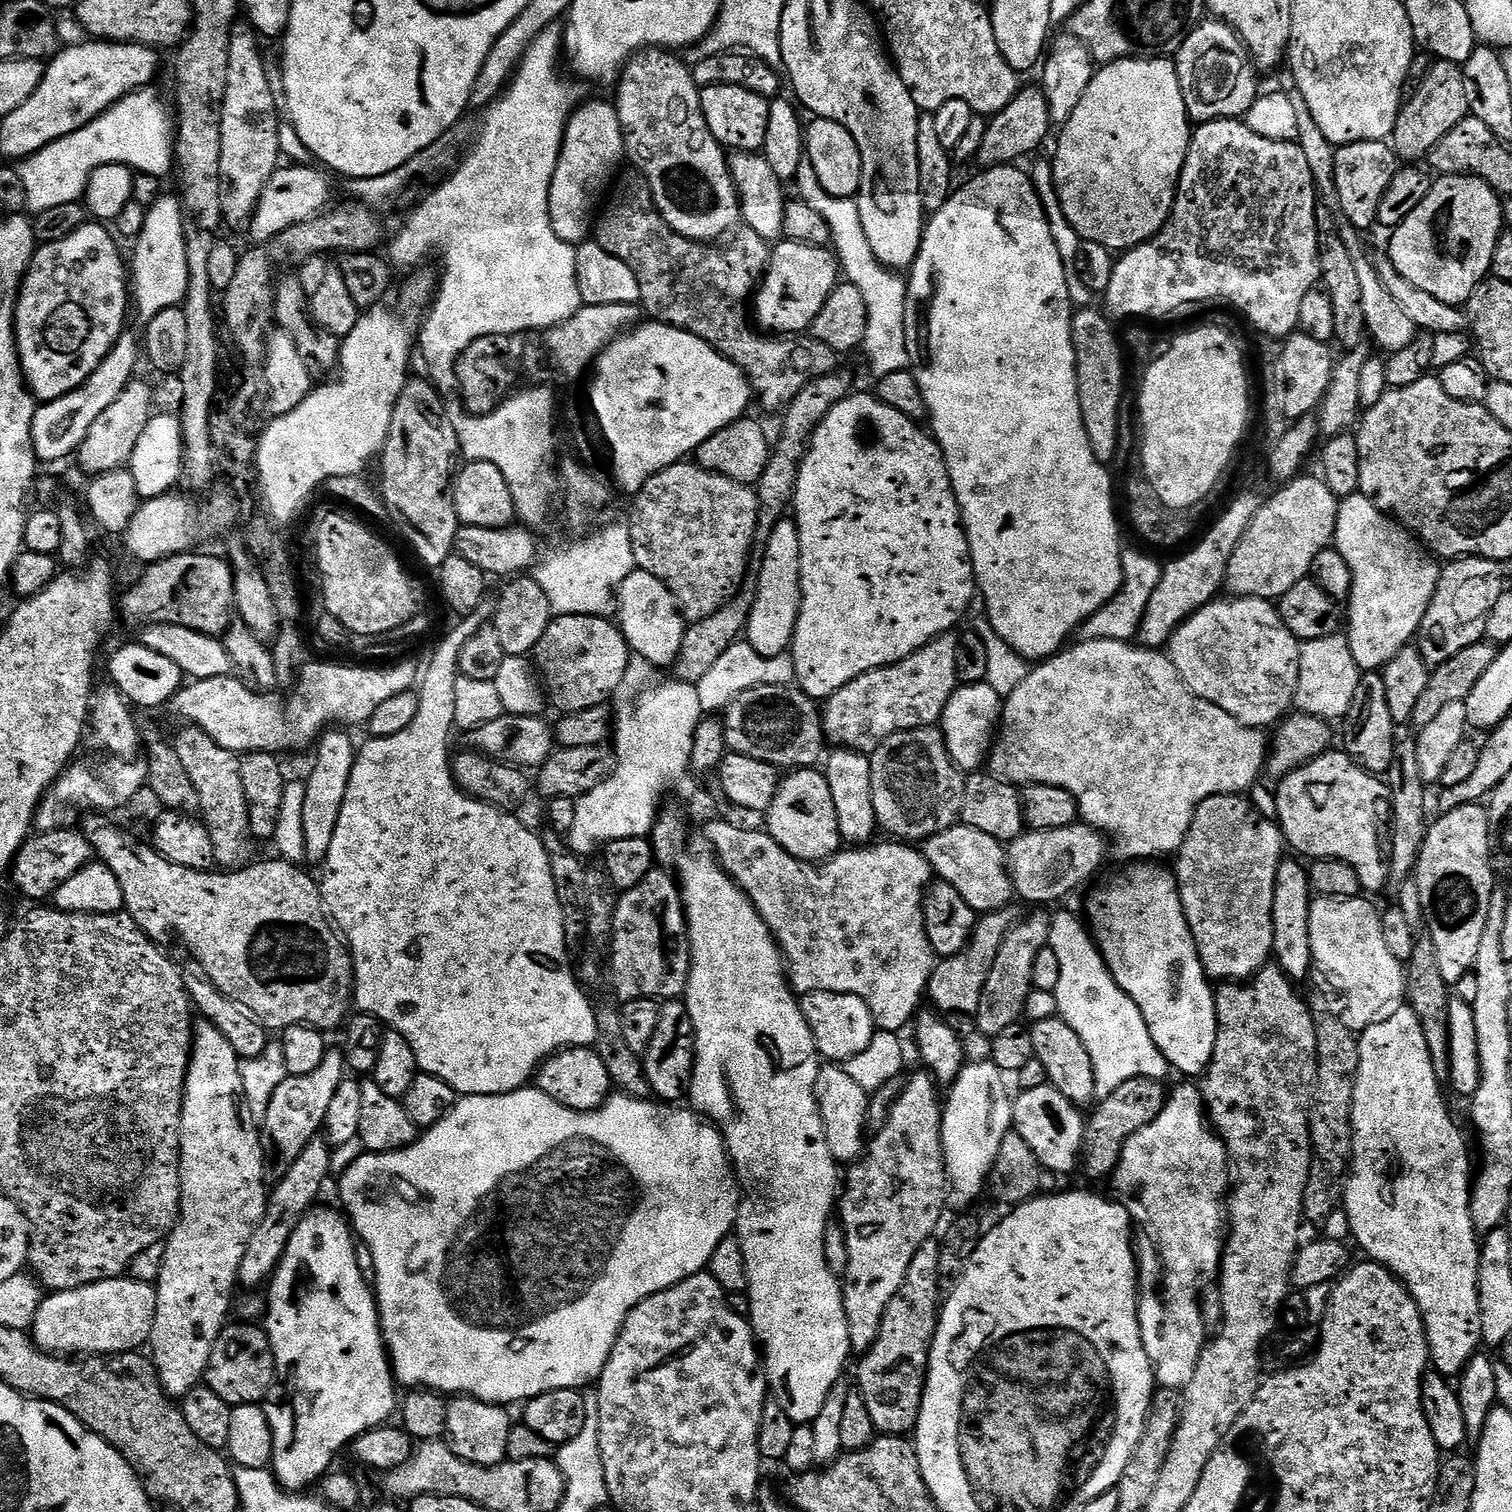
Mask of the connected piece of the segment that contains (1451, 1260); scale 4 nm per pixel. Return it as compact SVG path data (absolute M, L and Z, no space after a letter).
M1402 1006L1394 1014L1390 1014L1390 1018L1359 1033L1358 1039L1360 1041L1358 1078L1354 1082L1354 1102L1352 1103L1352 1159L1350 1175L1342 1188L1342 1211L1347 1214L1350 1222L1351 1239L1360 1243L1361 1250L1368 1255L1365 1257L1369 1261L1390 1269L1397 1278L1404 1282L1408 1293L1416 1300L1418 1310L1424 1319L1431 1367L1444 1376L1456 1378L1482 1348L1482 1314L1478 1306L1478 1266L1480 1265L1481 1241L1478 1239L1478 1233L1472 1224L1472 1215L1470 1214L1472 1204L1470 1189L1474 1183L1474 1168L1472 1172L1472 1164L1468 1161L1468 1144L1464 1141L1459 1126L1452 1121L1452 1116L1448 1113L1448 1104L1444 1101L1443 1090L1440 1089L1442 1080L1434 1070L1434 1062L1430 1058L1426 1038L1422 1035L1422 1022L1418 1022L1411 1006Z

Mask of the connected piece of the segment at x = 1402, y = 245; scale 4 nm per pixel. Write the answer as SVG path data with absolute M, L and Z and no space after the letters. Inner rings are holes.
M1440 176L1426 194L1422 206L1406 218L1391 233L1392 241L1388 244L1387 259L1406 278L1406 282L1414 282L1418 290L1426 290L1426 294L1434 294L1438 302L1467 305L1474 290L1491 273L1494 246L1498 246L1500 233L1505 231L1504 205L1501 193L1495 192L1489 184L1477 176Z

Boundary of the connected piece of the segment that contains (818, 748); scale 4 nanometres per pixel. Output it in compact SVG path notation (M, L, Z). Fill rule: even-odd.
M754 686L734 697L722 717L725 742L731 751L746 758L758 758L758 762L772 764L778 770L816 768L825 755L826 737L821 709L817 701L811 700L799 686Z

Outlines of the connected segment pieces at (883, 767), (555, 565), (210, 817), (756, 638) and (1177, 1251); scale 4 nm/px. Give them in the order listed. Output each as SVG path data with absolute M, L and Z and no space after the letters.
M939 727L895 732L871 753L870 759L874 814L877 825L892 835L889 837L923 842L958 823L966 776L950 758Z
M608 524L573 544L564 544L539 557L534 579L550 602L556 616L602 616L613 611L620 583L637 571L628 524Z
M184 726L184 729L174 736L174 743L186 774L190 774L190 782L194 782L194 790L198 790L199 815L208 825L210 842L214 846L213 861L224 870L248 867L254 860L254 837L252 823L248 817L246 794L242 786L241 757L218 746L218 742L210 738L210 734L195 726Z
M795 519L779 520L770 534L770 538L762 546L764 561L760 564L760 577L754 587L752 613L748 615L746 641L760 656L774 656L787 653L792 647L792 635L800 613L800 531L796 528Z
M1180 1082L1176 1089L1167 1093L1164 1109L1158 1114L1158 1118L1154 1118L1154 1122L1150 1122L1150 1126L1142 1126L1142 1130L1138 1130L1134 1135L1124 1143L1124 1149L1120 1155L1120 1160L1116 1163L1116 1169L1112 1172L1110 1183L1112 1188L1117 1192L1115 1195L1121 1201L1137 1200L1140 1203L1142 1211L1148 1215L1148 1220L1152 1223L1152 1228L1156 1231L1156 1240L1160 1243L1160 1260L1164 1263L1164 1329L1160 1332L1160 1357L1157 1355L1154 1360L1154 1371L1156 1374L1156 1383L1162 1388L1175 1388L1182 1390L1194 1378L1194 1370L1198 1370L1198 1360L1202 1354L1202 1350L1206 1347L1206 1333L1204 1331L1204 1323L1202 1322L1202 1314L1200 1313L1200 1297L1202 1295L1203 1286L1207 1280L1215 1281L1220 1271L1220 1259L1226 1251L1226 1197L1230 1192L1230 1157L1224 1148L1224 1143L1220 1141L1216 1135L1204 1106L1204 1098L1199 1087L1196 1088L1195 1083Z

